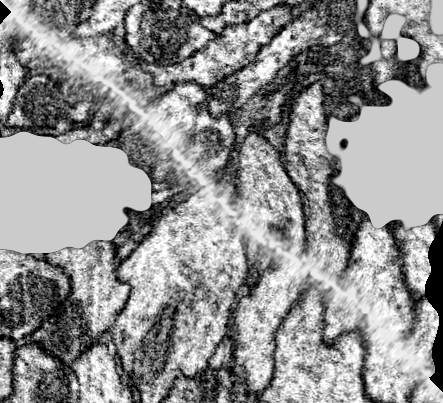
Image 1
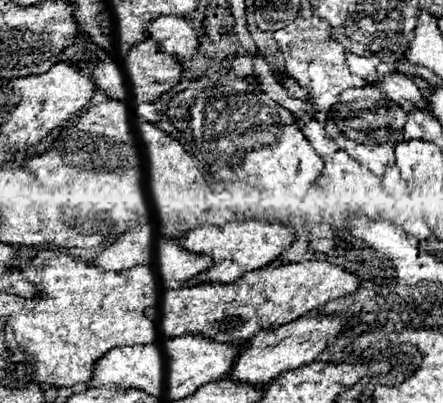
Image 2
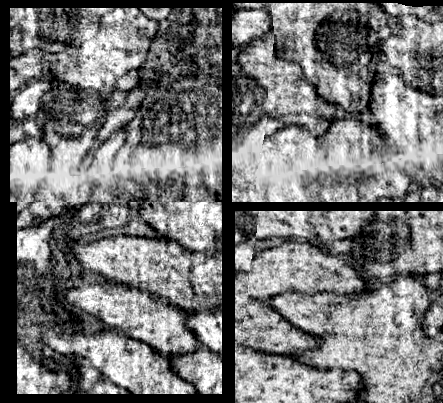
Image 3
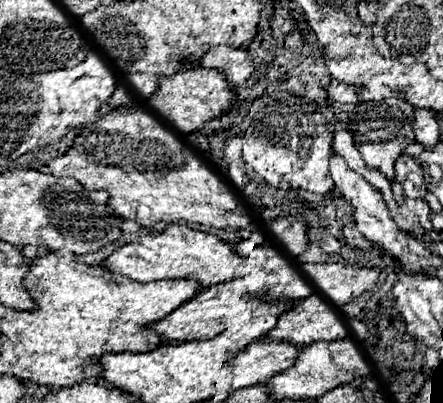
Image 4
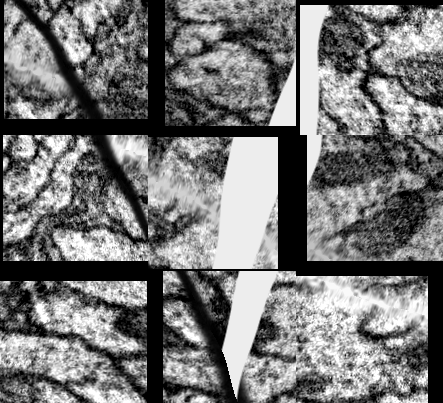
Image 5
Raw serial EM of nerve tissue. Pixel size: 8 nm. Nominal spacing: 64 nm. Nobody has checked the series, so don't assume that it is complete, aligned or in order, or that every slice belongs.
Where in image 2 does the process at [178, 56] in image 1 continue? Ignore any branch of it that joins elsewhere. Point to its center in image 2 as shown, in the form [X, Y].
[366, 123]

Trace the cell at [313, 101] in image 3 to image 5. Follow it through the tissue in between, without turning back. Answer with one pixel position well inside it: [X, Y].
[236, 79]

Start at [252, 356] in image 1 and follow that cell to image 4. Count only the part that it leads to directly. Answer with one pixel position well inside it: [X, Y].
[178, 254]

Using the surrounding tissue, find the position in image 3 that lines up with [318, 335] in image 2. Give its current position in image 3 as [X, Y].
[130, 312]

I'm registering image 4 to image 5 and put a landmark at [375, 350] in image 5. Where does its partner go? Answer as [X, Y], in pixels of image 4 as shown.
[37, 333]

